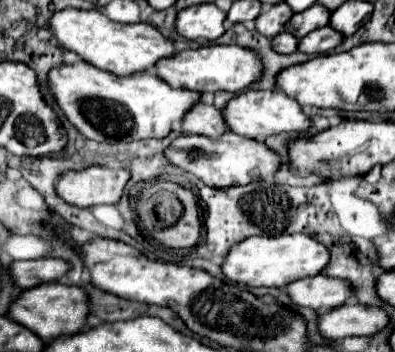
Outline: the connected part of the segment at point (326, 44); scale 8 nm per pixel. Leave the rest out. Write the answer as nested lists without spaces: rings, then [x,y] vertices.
[[[326,26],[326,28],[318,28],[318,30],[310,32],[308,36],[300,38],[298,50],[306,52],[306,54],[324,54],[324,52],[334,50],[338,44],[342,44],[342,40],[344,40],[344,36],[338,30]]]

